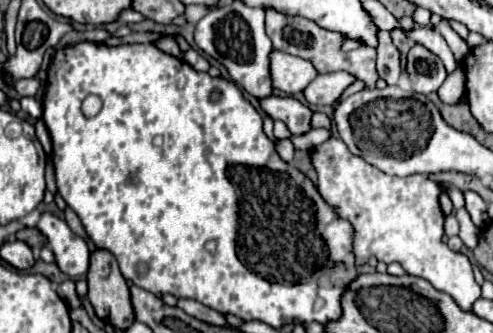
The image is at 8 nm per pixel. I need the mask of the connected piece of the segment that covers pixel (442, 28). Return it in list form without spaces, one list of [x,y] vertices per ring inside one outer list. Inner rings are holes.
[[[444,20],[442,24],[438,24],[436,26],[436,30],[446,38],[446,42],[448,42],[448,46],[450,46],[450,50],[454,52],[454,56],[456,56],[456,62],[462,62],[464,60],[464,56],[468,54],[468,44],[450,28],[450,24]]]

